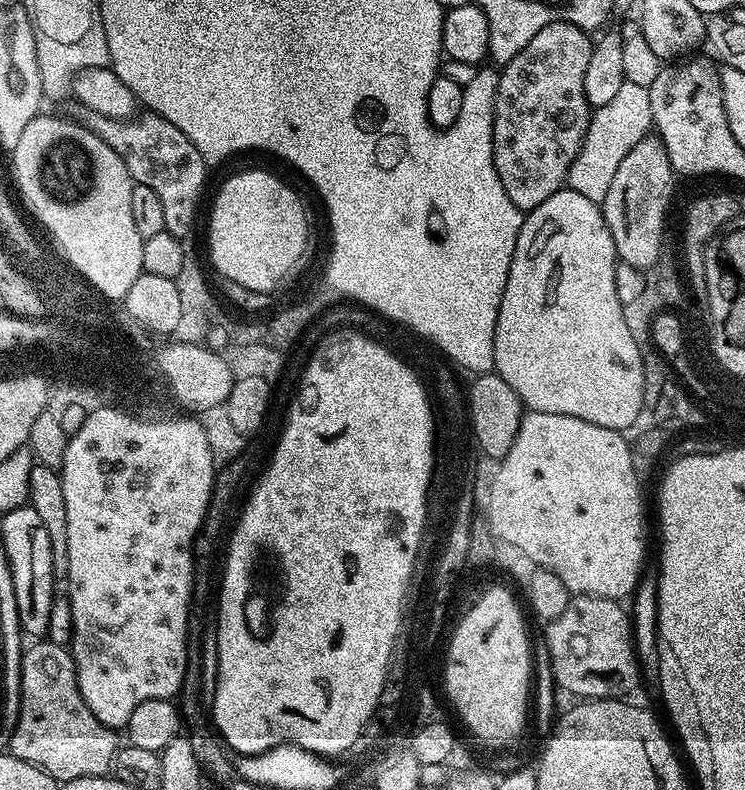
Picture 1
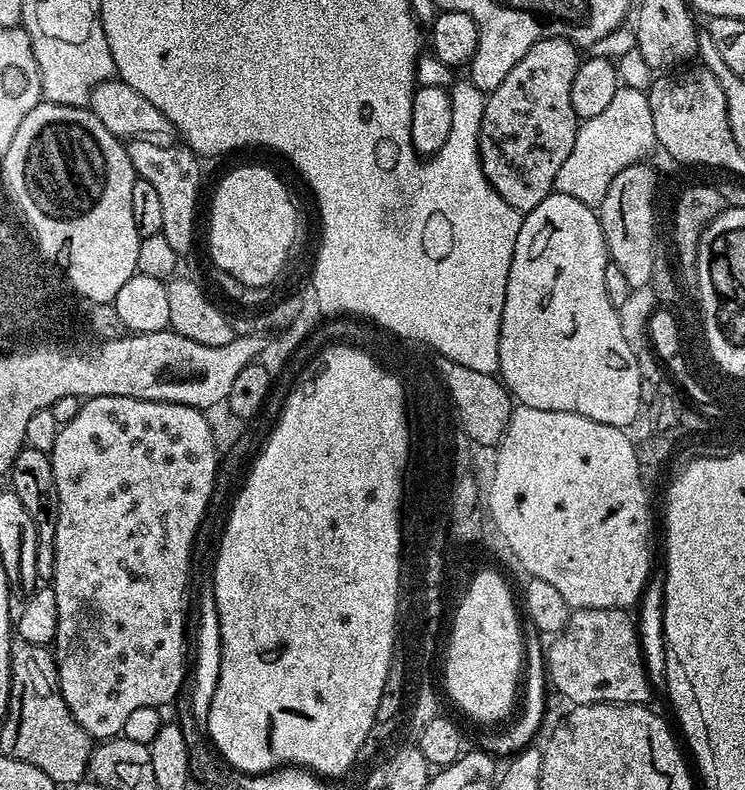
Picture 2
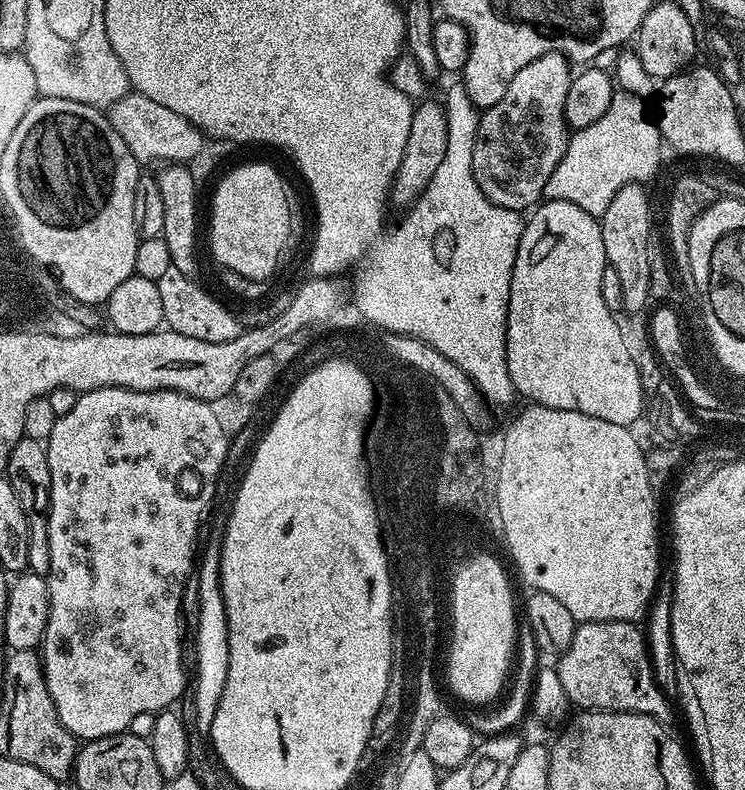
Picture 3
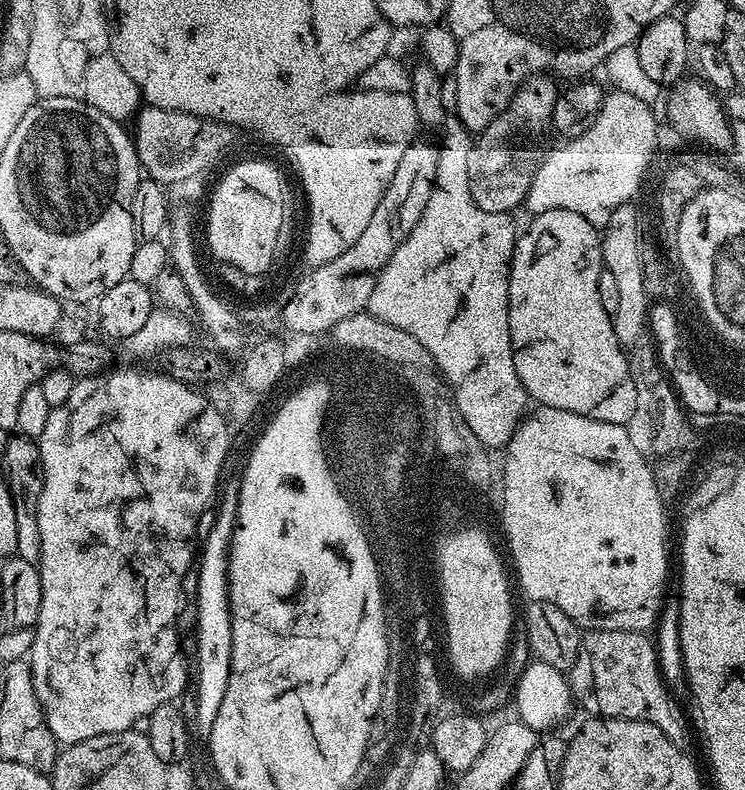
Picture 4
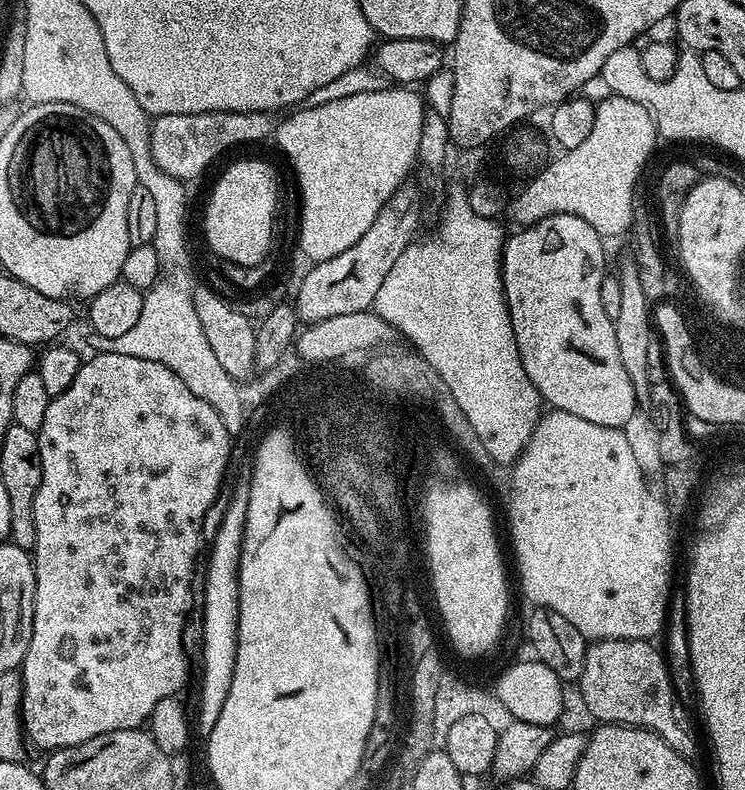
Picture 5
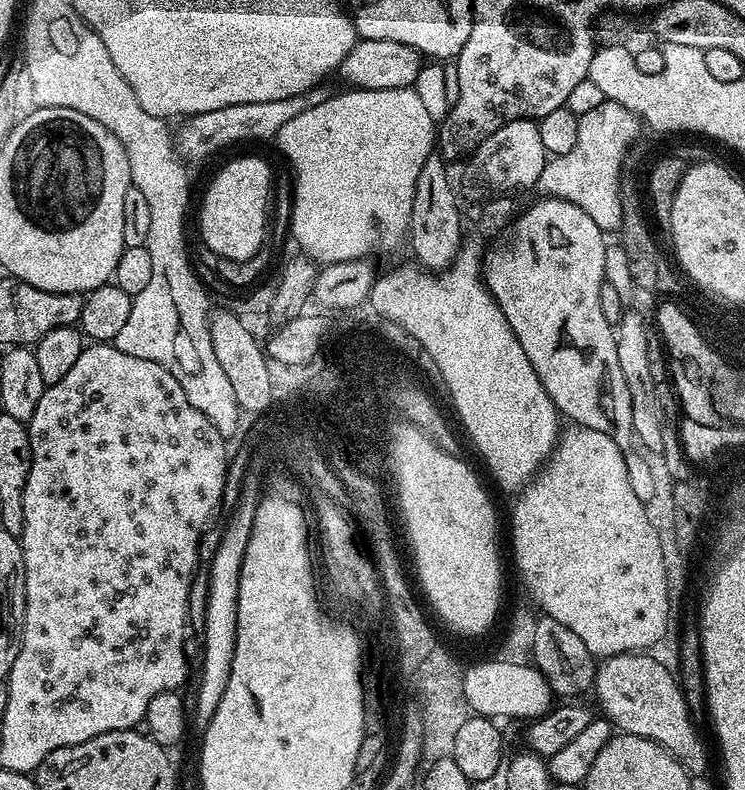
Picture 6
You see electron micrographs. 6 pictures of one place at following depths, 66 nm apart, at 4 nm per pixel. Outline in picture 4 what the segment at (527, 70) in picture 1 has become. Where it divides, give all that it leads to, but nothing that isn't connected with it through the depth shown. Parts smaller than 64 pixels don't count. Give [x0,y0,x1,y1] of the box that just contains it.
[466,74,558,214]

